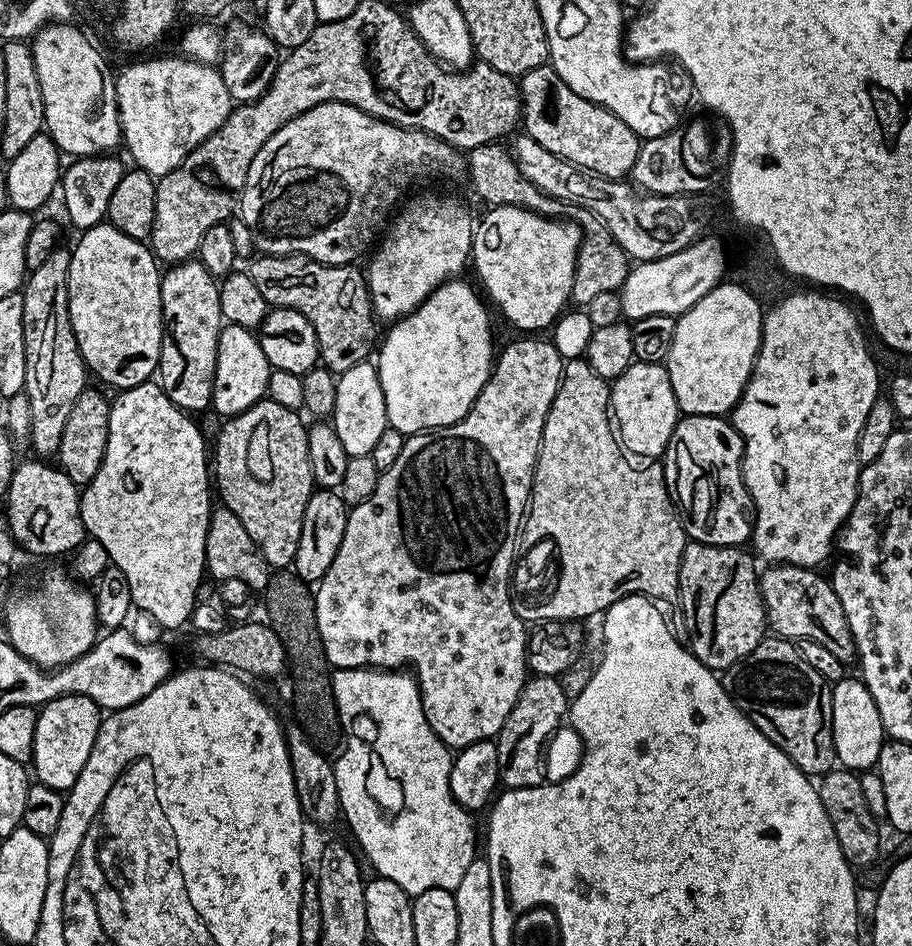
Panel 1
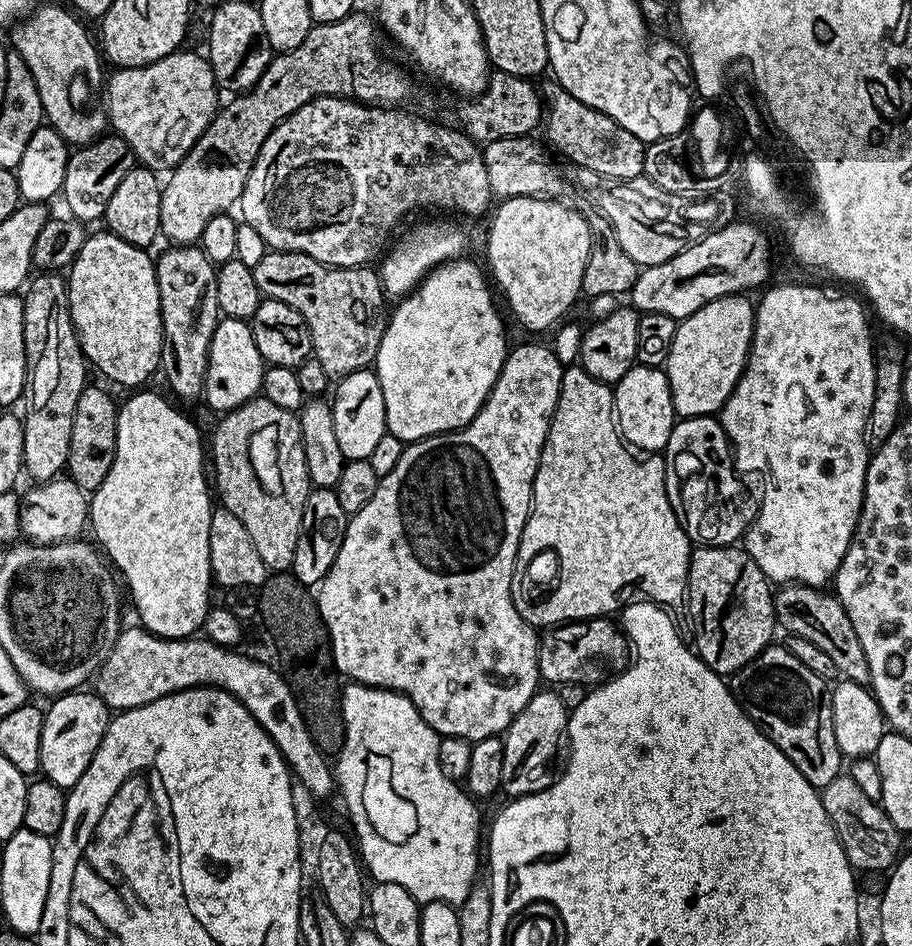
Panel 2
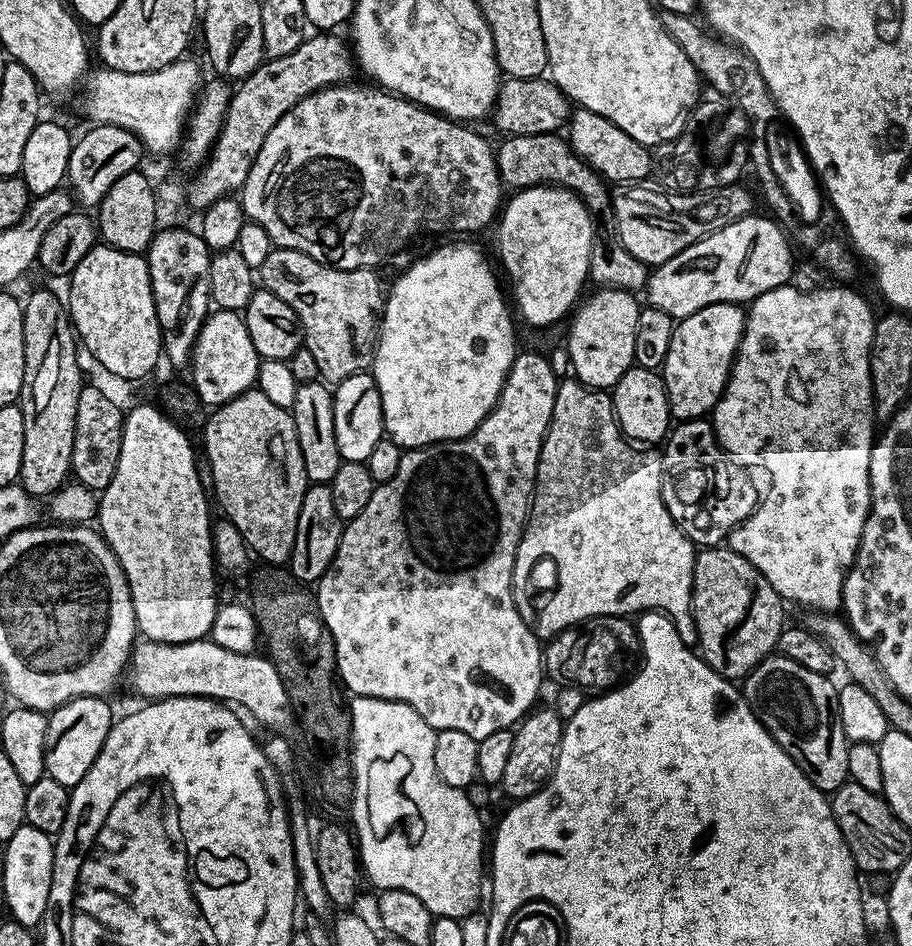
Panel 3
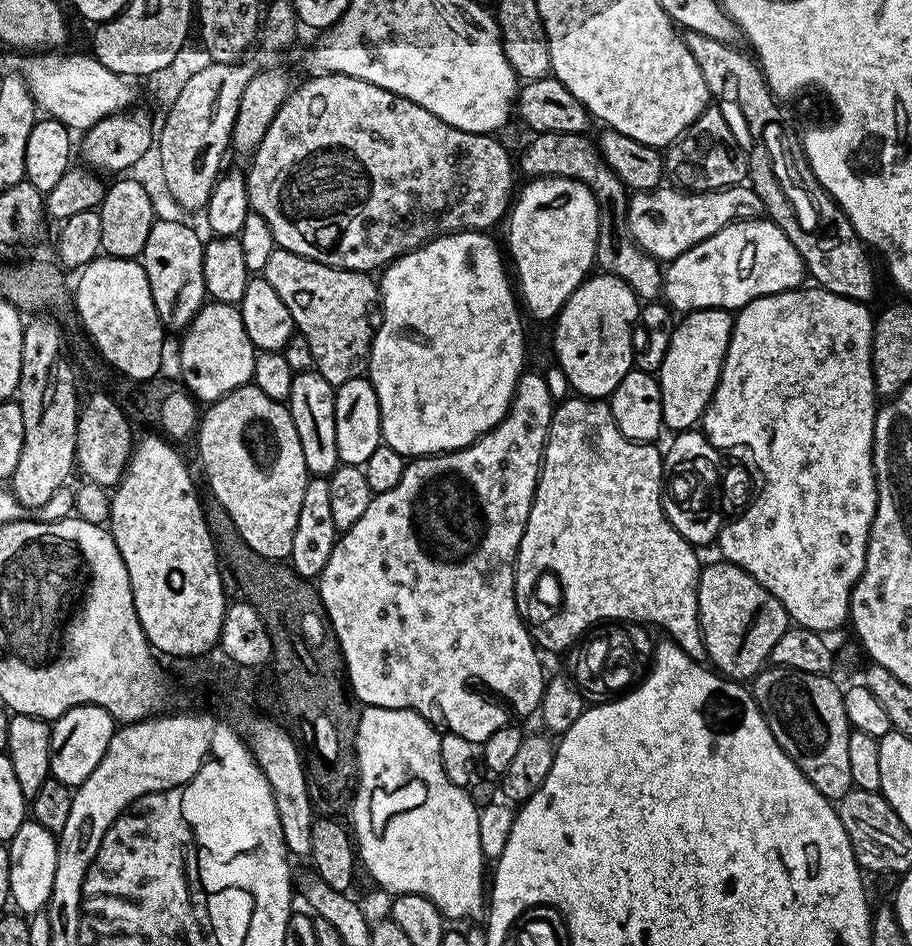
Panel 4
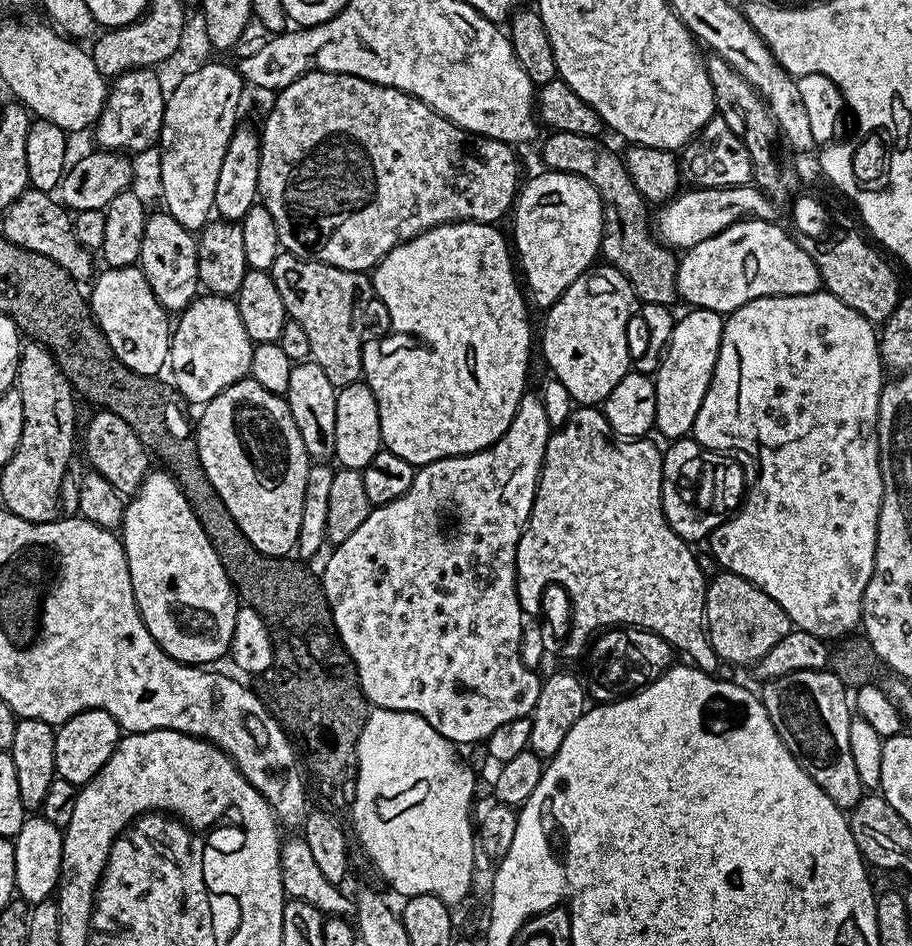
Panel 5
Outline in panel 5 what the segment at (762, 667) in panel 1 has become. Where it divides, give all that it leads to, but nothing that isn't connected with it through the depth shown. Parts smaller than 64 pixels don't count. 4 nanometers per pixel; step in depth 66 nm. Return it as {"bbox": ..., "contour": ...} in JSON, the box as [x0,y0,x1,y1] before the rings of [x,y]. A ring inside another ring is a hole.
{"bbox":[762,670,866,810],"contour":[[[798,670],[786,674],[777,680],[767,681],[763,685],[762,699],[778,738],[790,750],[804,772],[817,786],[842,810],[851,810],[866,795],[866,790],[858,778],[858,769],[854,766],[854,757],[850,755],[850,722],[854,719],[850,707],[850,692],[830,670]]]}

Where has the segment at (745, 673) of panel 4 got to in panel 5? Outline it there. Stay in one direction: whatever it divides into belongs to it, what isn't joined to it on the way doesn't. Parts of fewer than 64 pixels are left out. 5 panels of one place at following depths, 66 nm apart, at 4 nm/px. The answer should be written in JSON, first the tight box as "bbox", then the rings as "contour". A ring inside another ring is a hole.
{"bbox":[704,571,794,666],"contour":[[[721,571],[719,575],[707,581],[704,594],[708,640],[725,665],[751,666],[759,656],[766,654],[766,650],[778,646],[778,642],[782,642],[782,638],[793,631],[794,625],[786,610],[782,610],[774,598],[755,588],[746,578],[726,571]]]}

